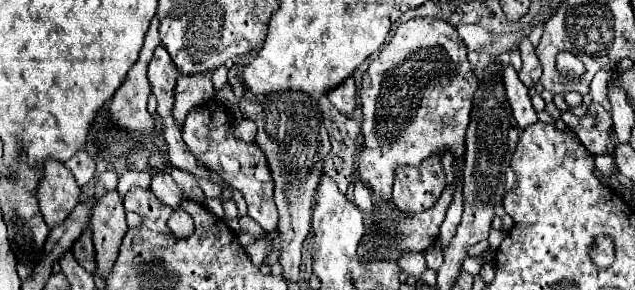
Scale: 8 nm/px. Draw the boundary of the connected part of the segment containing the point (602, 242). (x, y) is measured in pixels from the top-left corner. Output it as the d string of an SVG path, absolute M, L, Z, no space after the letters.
M599 237L599 241L595 243L595 249L593 249L591 257L593 257L595 265L599 265L599 267L611 265L611 261L613 261L613 257L615 257L611 237Z

